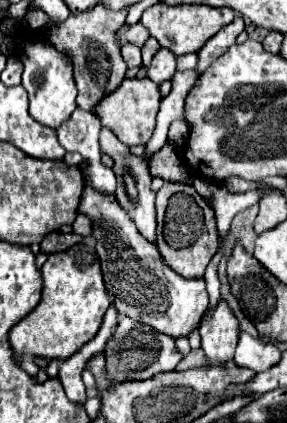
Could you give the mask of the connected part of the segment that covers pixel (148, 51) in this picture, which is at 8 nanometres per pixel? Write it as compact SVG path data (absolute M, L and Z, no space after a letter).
M148 38L148 40L144 42L144 48L142 48L142 64L148 66L150 60L152 60L152 56L154 56L158 50L160 50L160 44L156 44L154 38Z

